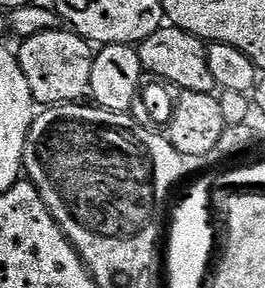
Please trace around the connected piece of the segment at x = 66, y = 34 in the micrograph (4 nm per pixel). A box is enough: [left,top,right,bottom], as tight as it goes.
[16,28,95,107]

